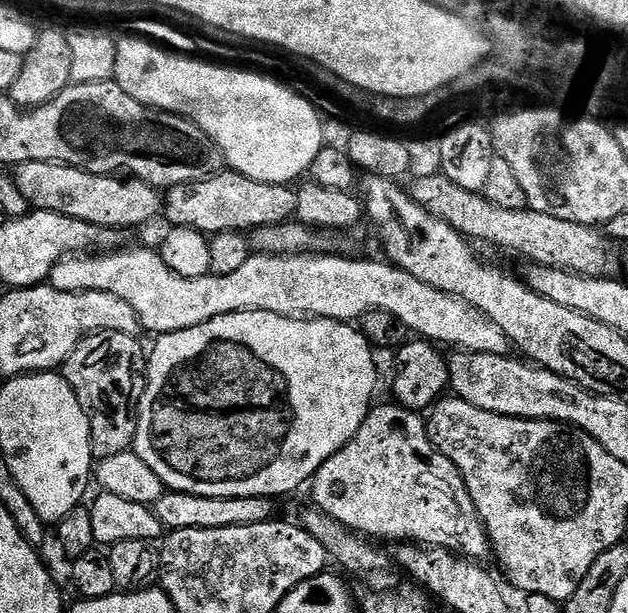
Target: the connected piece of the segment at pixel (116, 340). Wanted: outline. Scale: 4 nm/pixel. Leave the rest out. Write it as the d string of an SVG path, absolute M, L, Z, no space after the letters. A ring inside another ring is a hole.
M98 331L96 335L88 335L79 342L77 349L61 368L61 374L67 378L73 393L77 393L77 401L81 401L81 409L89 417L91 430L91 449L99 459L108 459L117 453L132 450L137 425L139 424L139 402L147 387L148 352L143 351L140 340L134 335Z

